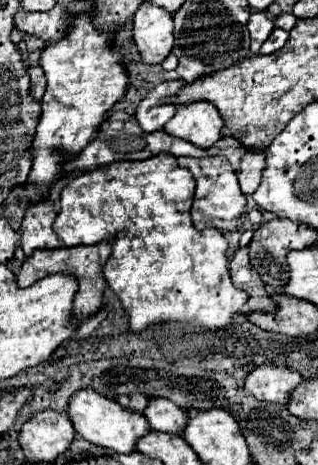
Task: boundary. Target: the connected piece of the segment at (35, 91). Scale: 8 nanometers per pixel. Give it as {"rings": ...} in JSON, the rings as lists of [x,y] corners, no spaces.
{"rings":[[[30,66],[28,68],[28,74],[30,74],[30,80],[32,80],[32,96],[36,96],[38,100],[44,96],[44,90],[46,90],[46,76],[44,76],[44,70],[40,66]]]}

